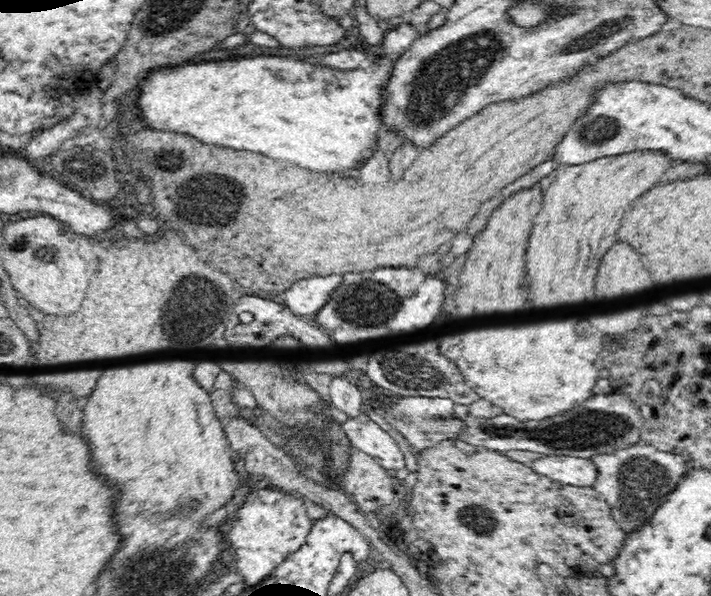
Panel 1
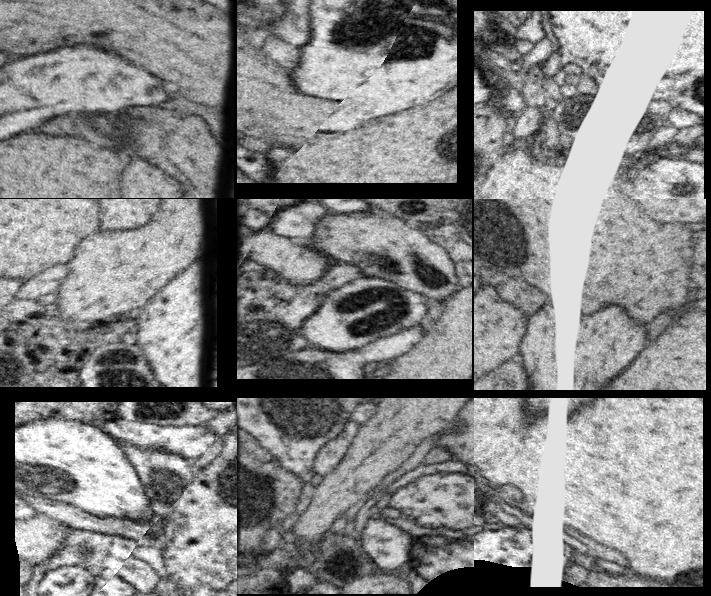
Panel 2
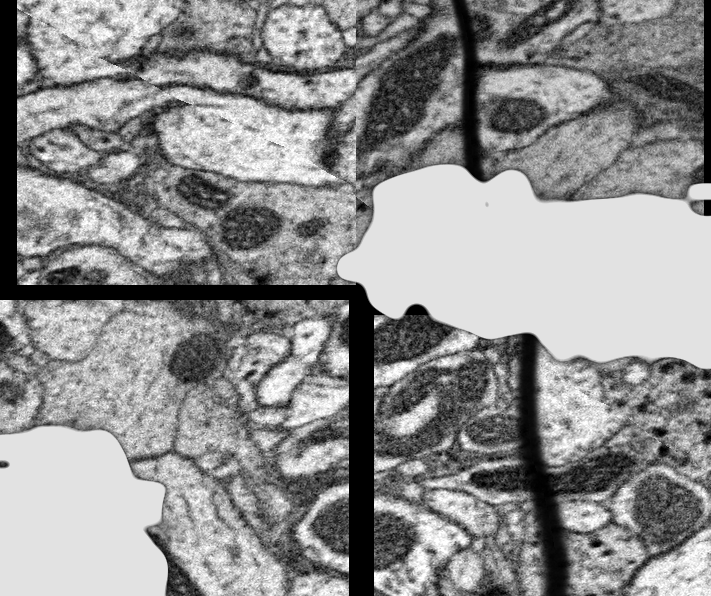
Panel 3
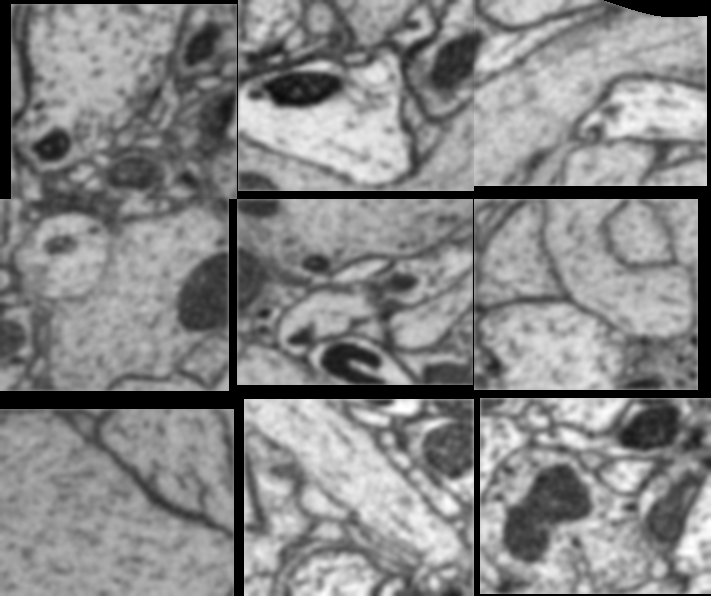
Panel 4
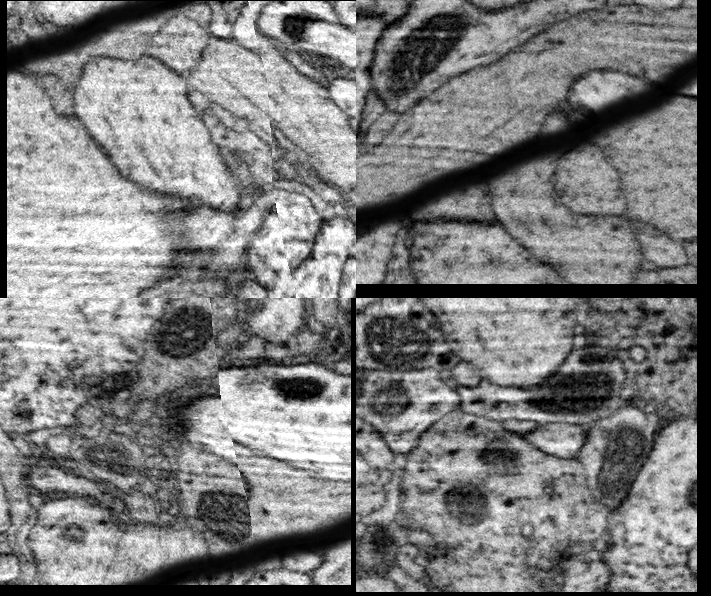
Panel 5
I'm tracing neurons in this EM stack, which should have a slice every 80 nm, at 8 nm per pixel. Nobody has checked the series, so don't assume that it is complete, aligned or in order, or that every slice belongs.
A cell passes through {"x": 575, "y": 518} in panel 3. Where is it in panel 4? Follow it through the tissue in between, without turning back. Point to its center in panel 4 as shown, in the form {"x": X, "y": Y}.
{"x": 626, "y": 476}

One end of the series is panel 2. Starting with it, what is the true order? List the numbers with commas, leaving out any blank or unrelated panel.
2, 4, 5, 1, 3

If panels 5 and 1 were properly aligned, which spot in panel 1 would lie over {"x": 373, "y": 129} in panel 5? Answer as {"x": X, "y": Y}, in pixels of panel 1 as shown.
{"x": 399, "y": 153}

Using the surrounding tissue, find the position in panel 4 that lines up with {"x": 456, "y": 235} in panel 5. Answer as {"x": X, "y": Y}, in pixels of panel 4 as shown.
{"x": 516, "y": 306}

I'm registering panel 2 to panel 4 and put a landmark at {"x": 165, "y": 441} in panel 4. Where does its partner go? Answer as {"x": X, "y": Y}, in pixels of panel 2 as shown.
{"x": 587, "y": 362}

